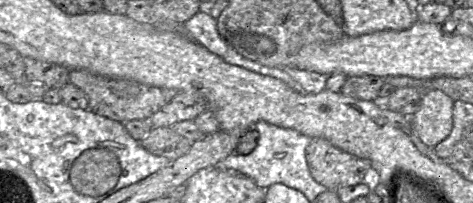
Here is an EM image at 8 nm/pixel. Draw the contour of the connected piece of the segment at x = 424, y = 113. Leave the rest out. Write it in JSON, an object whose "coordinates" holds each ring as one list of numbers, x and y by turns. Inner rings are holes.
{"coordinates":[[426,91,420,100,420,109,410,119,419,140,433,149,445,140,453,127,453,104,443,92]]}

